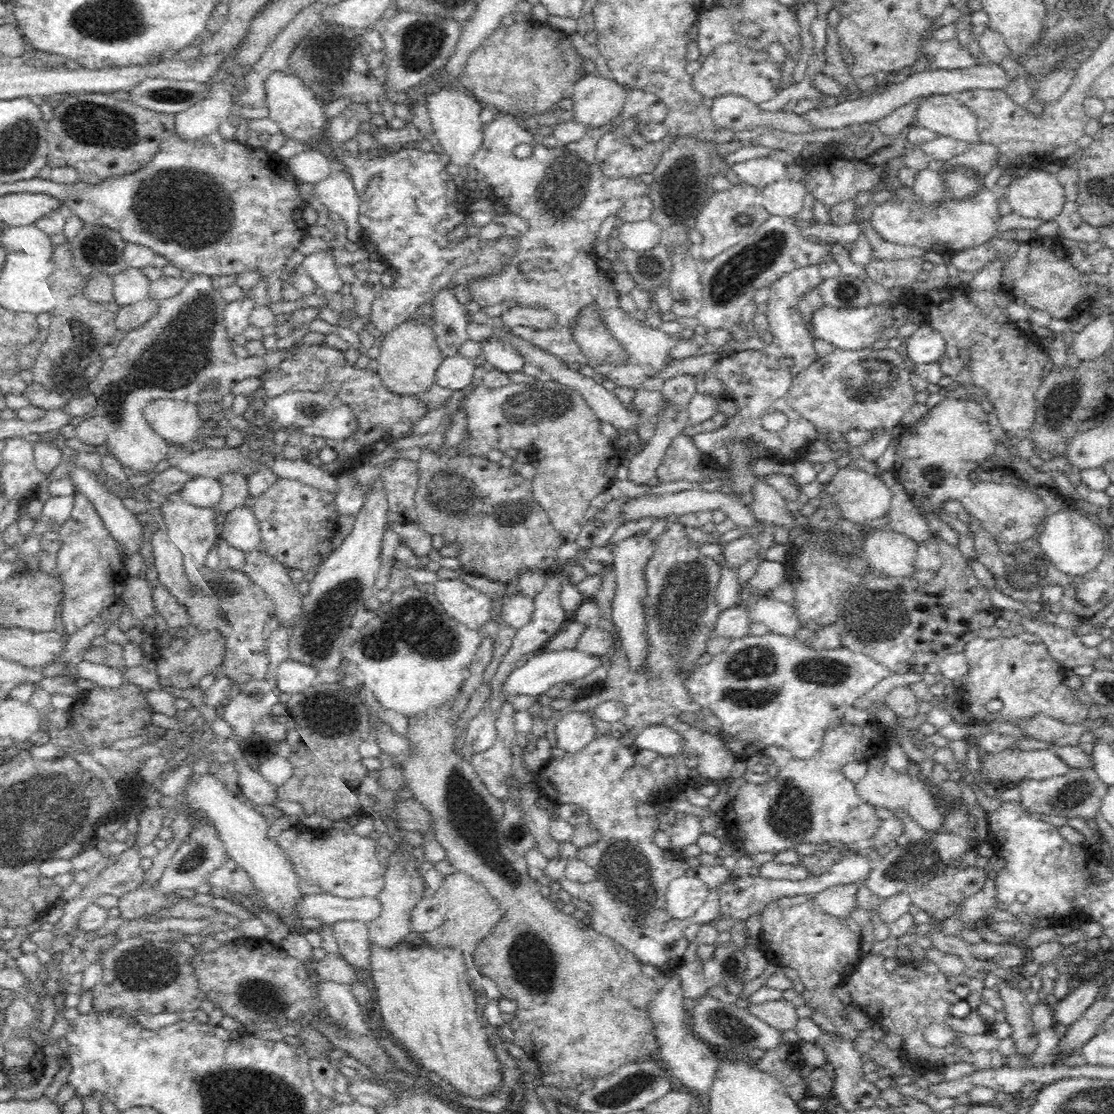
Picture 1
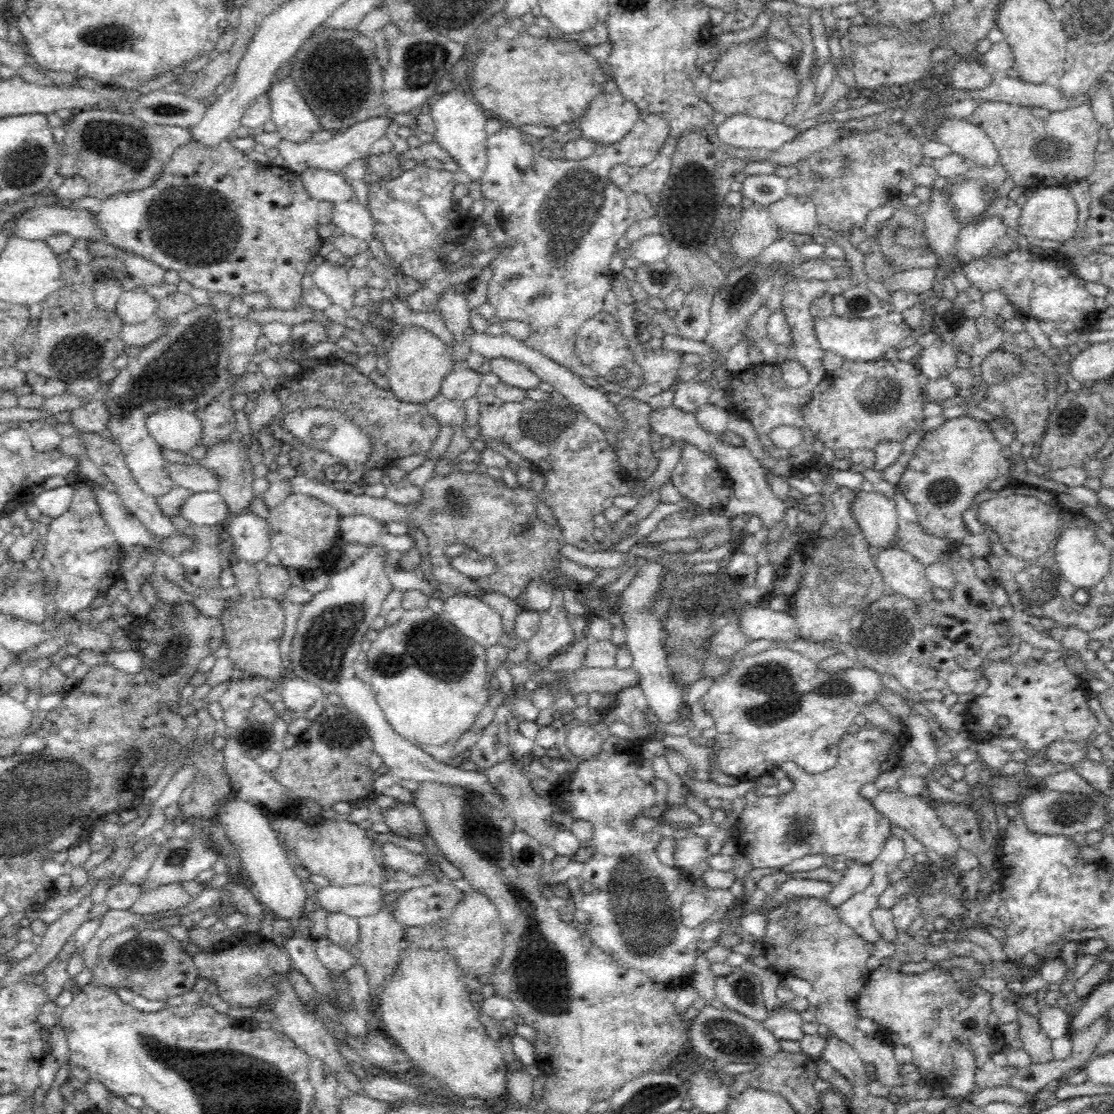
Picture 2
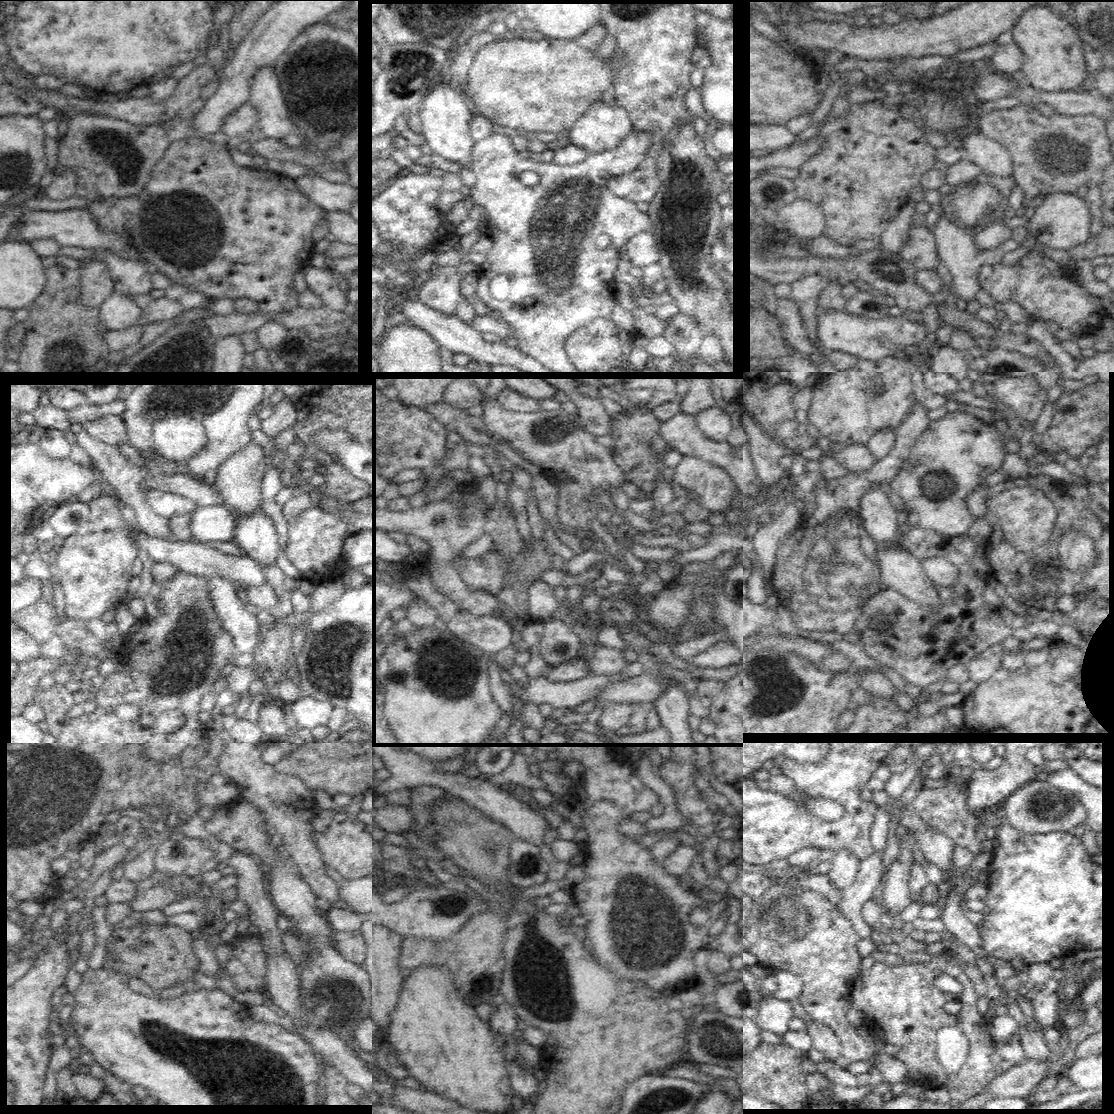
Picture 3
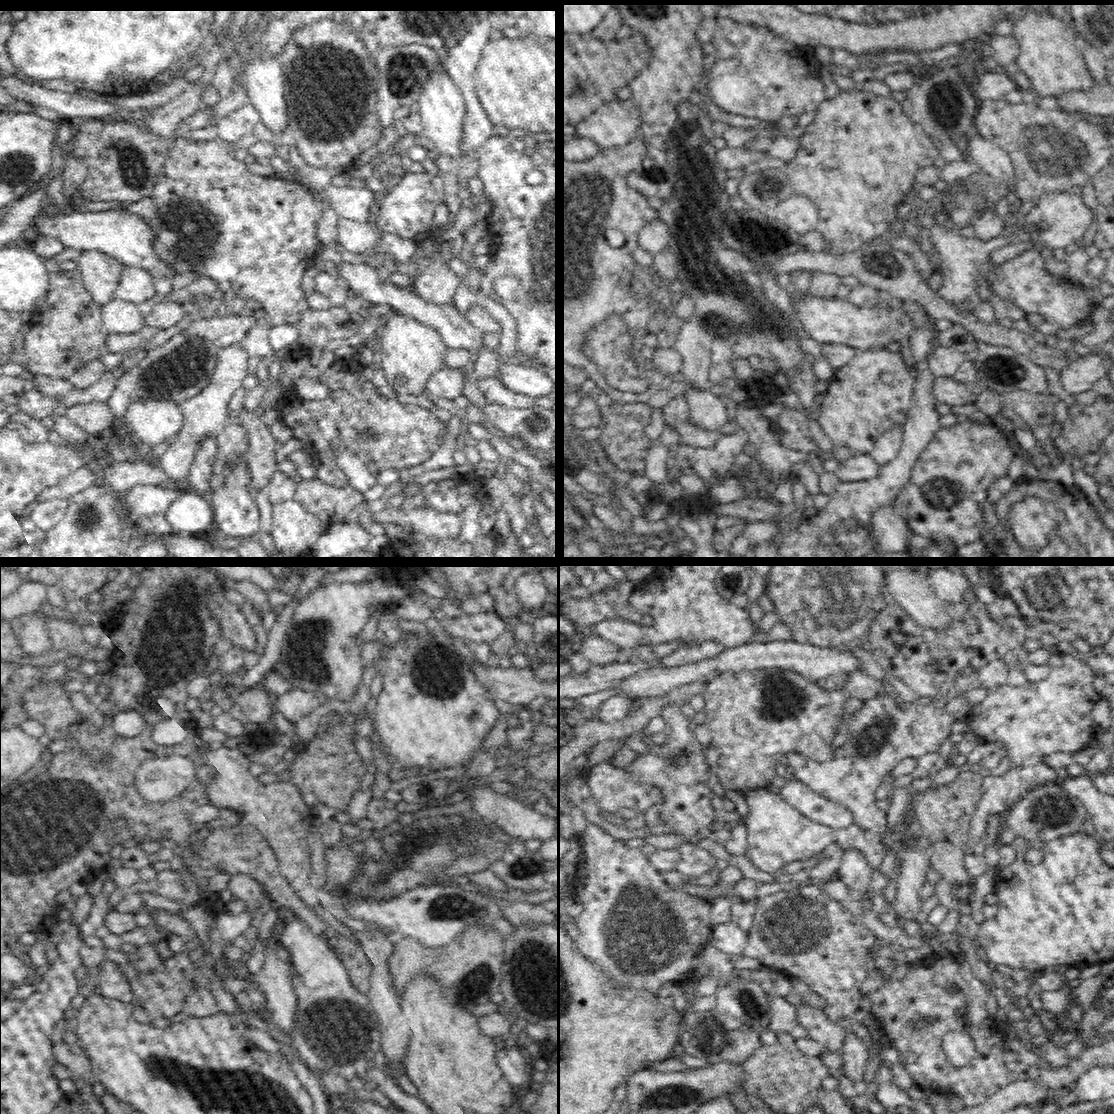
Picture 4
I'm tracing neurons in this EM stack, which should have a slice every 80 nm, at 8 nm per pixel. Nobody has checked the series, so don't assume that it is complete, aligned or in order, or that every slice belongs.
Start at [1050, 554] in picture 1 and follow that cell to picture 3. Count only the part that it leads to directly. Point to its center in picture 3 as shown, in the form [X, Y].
[1076, 553]

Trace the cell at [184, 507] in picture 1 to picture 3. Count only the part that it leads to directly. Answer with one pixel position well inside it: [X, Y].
[242, 624]

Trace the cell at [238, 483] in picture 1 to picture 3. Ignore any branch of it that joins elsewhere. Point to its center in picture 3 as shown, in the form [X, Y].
[240, 480]

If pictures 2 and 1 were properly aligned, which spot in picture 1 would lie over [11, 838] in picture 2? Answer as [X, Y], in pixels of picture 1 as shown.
[19, 851]

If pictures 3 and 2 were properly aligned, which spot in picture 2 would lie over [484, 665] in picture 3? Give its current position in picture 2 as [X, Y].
[479, 657]

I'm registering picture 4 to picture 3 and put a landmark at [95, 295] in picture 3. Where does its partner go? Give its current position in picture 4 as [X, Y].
[99, 294]

